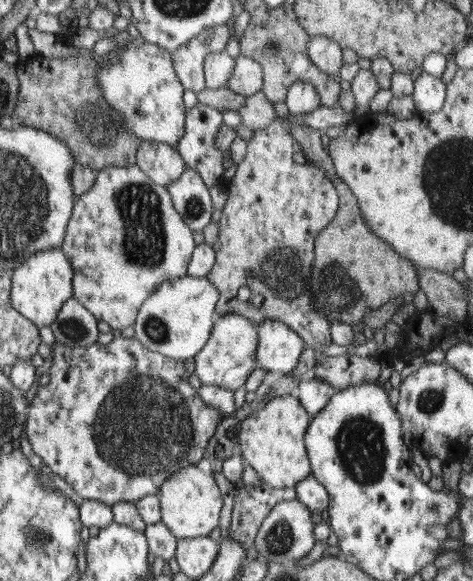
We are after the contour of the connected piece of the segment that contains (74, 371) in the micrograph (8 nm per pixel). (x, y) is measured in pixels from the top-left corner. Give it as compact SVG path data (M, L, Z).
M113 337L108 344L101 344L95 341L86 347L69 348L57 342L50 346L52 350L52 364L49 370L50 383L45 388L39 387L35 399L29 403L29 420L26 423L27 438L33 448L33 452L39 456L47 472L53 472L71 484L75 495L82 496L84 500L101 501L109 507L116 505L116 502L135 503L147 495L157 494L160 486L172 476L189 465L200 464L203 459L203 452L207 442L217 430L217 422L221 418L221 411L208 406L197 394L195 388L187 382L187 370L181 361L166 357L161 353L149 350L139 339L134 337Z

